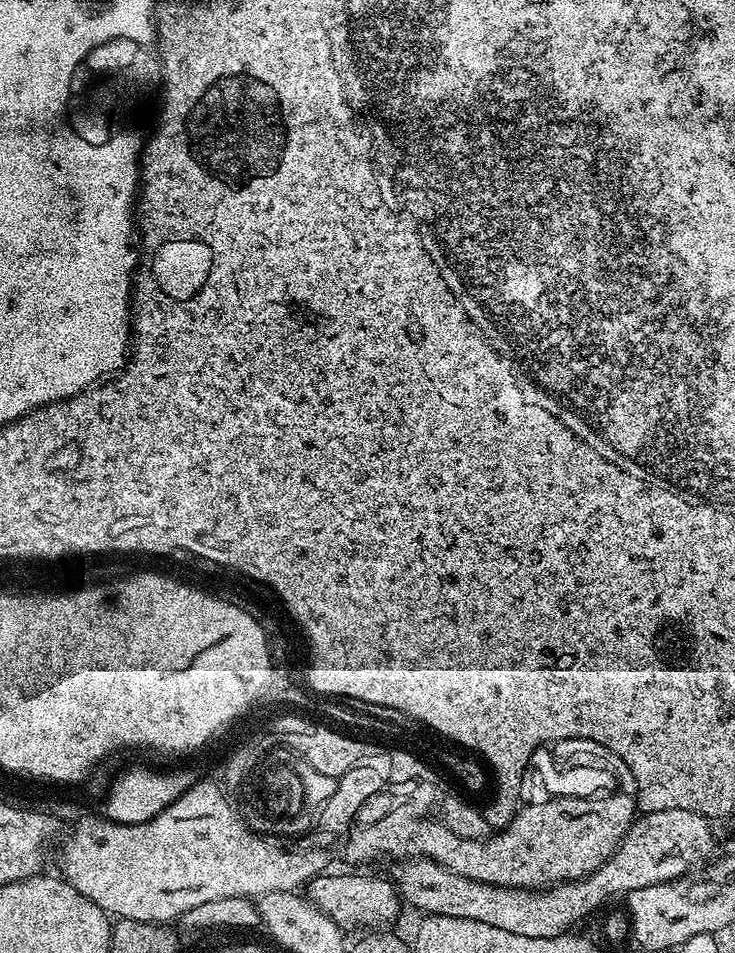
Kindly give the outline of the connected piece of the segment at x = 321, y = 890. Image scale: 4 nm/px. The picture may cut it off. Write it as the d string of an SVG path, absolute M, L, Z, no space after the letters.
M316 876L306 885L306 895L322 914L326 914L342 930L380 930L402 909L402 901L391 879L380 876Z

